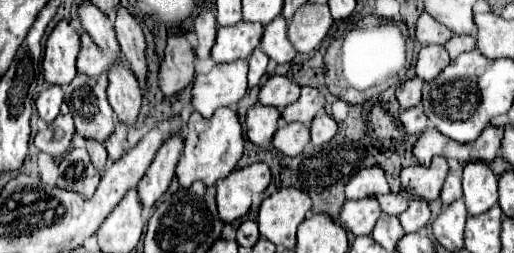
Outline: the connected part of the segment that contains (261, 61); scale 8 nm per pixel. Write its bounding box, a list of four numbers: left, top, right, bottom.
[248,48,268,88]

